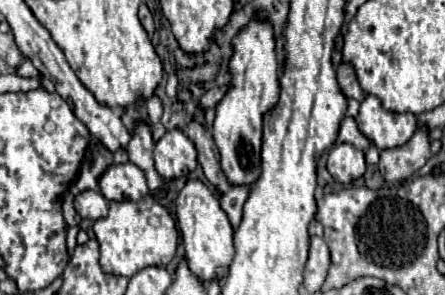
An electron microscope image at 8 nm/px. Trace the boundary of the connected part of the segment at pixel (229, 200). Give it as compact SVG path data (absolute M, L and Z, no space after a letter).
M232 187L222 199L220 199L220 205L224 209L224 213L228 215L232 227L238 227L240 219L242 219L242 207L248 199L248 187Z

